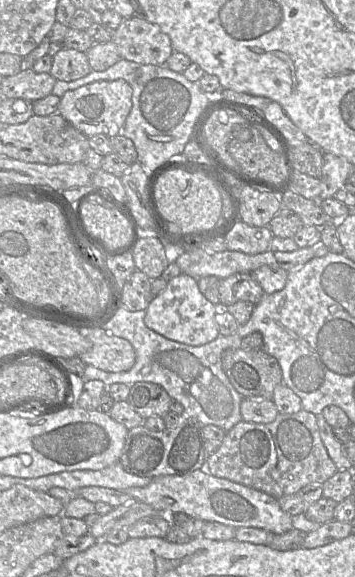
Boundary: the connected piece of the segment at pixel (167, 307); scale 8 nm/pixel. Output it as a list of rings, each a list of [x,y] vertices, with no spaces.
[[[182,273],[168,281],[166,288],[153,297],[146,309],[146,326],[167,339],[190,346],[215,340],[220,335],[215,315],[222,307],[215,306],[200,292],[197,280]]]

